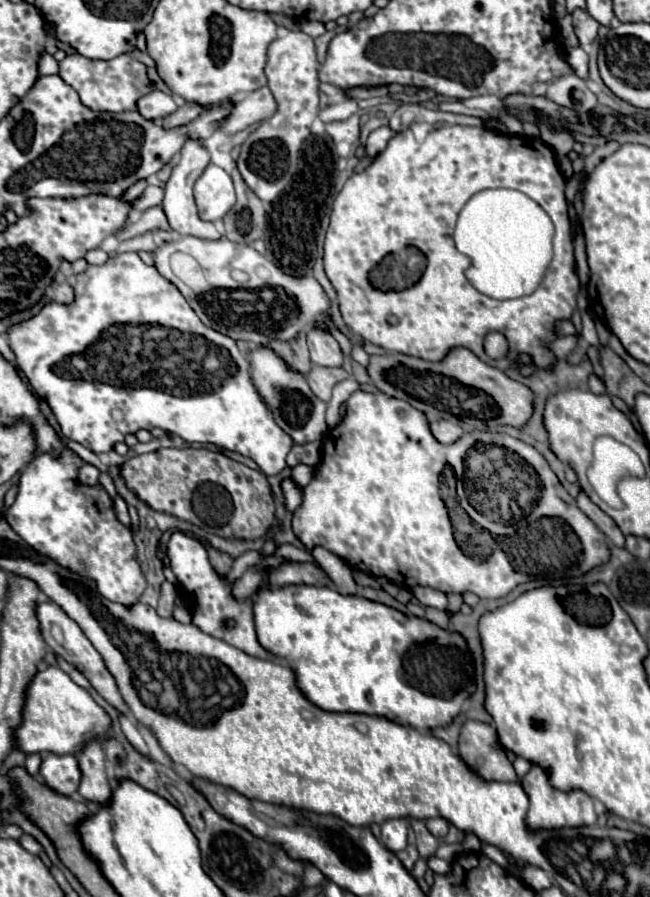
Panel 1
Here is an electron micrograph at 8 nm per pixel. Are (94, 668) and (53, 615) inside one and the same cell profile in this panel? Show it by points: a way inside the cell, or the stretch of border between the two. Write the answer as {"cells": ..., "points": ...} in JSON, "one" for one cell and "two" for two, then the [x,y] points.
{"cells":"one","points":[[88,657],[65,626]]}

